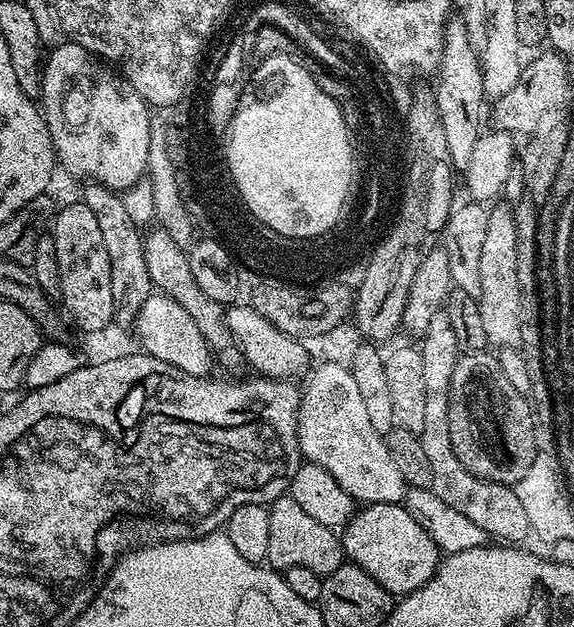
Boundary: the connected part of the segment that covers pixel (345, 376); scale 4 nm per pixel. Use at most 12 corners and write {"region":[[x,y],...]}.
{"region":[[324,361],[303,386],[303,460],[364,505],[403,502],[387,440],[351,368]]}

